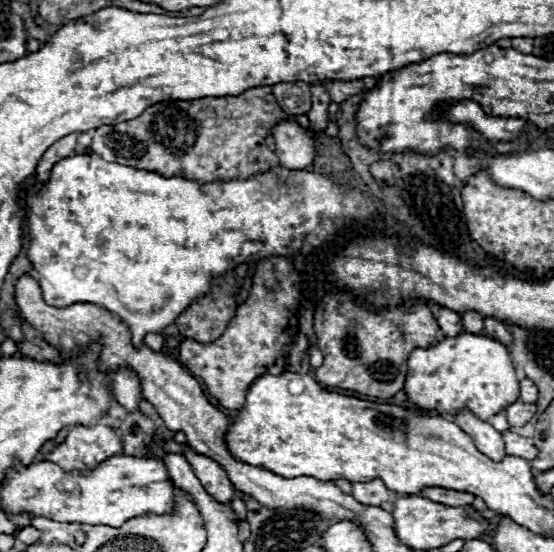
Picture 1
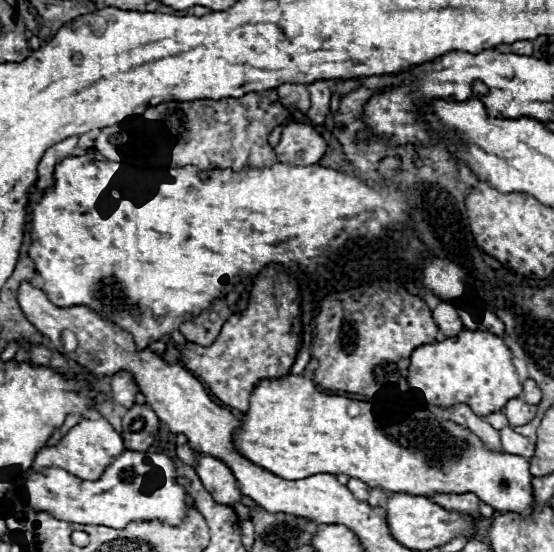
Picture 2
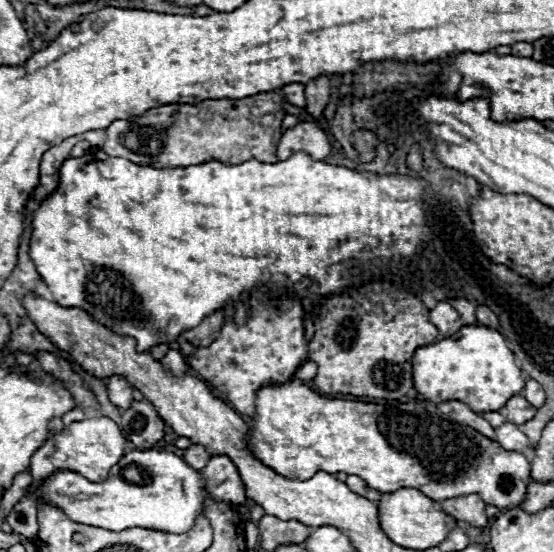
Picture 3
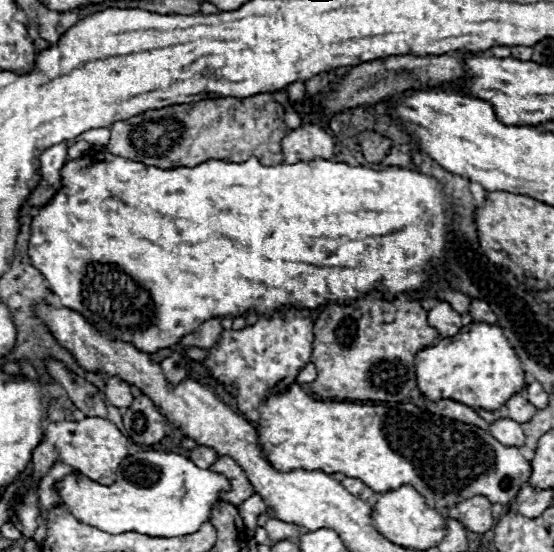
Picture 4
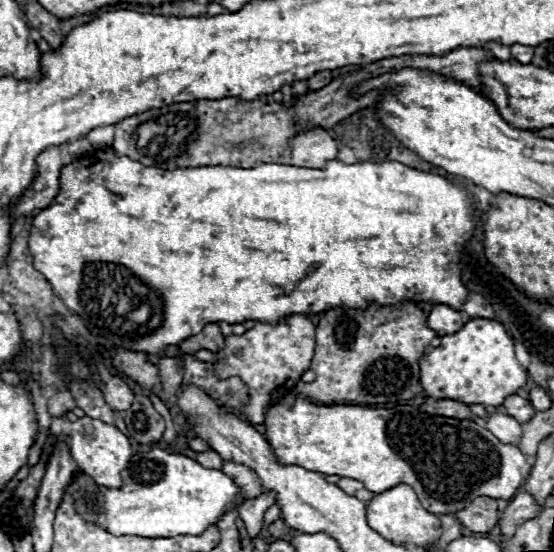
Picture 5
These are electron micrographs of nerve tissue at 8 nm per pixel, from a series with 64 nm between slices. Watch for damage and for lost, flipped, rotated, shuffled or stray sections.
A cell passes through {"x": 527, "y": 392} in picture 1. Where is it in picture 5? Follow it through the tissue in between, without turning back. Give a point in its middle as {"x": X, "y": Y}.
{"x": 542, "y": 402}

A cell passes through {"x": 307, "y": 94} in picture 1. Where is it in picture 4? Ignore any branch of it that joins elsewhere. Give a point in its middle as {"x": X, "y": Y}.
{"x": 296, "y": 91}

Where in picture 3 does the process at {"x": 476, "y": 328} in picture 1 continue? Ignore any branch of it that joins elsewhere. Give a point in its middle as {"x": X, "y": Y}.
{"x": 465, "y": 308}

